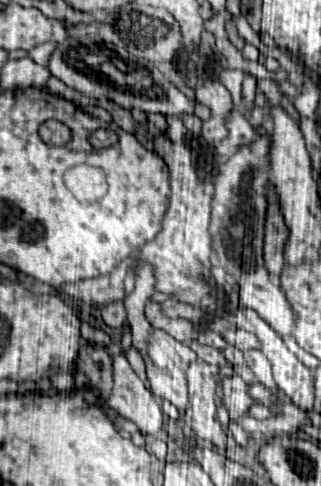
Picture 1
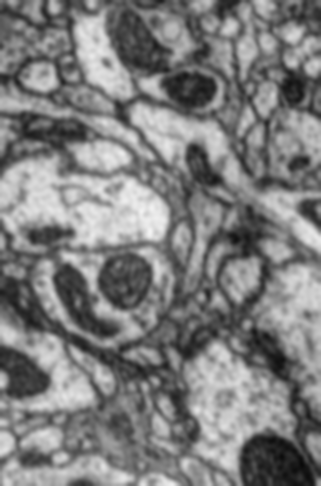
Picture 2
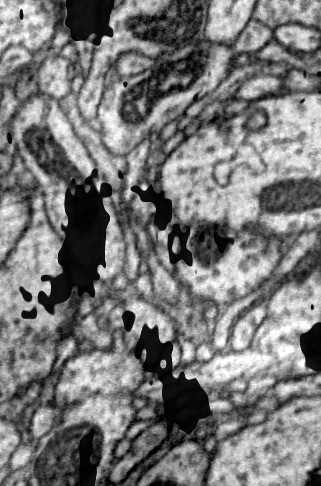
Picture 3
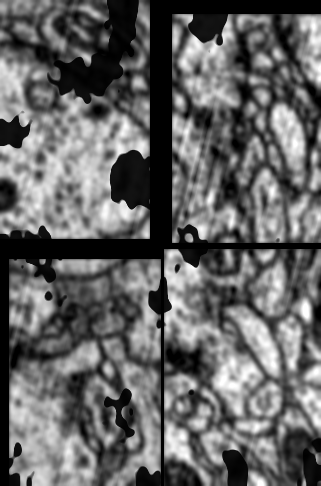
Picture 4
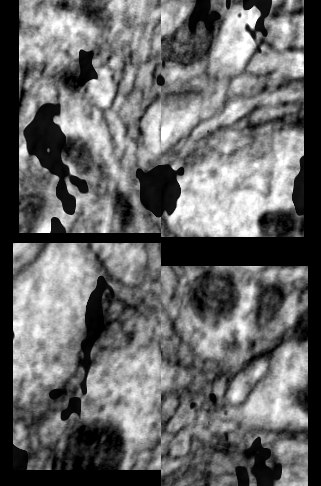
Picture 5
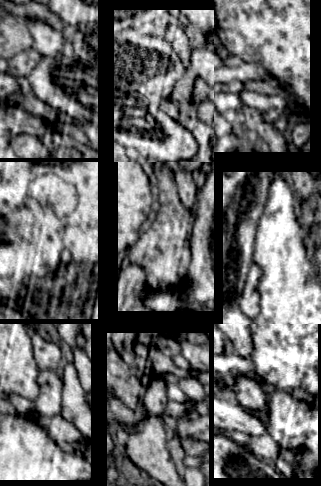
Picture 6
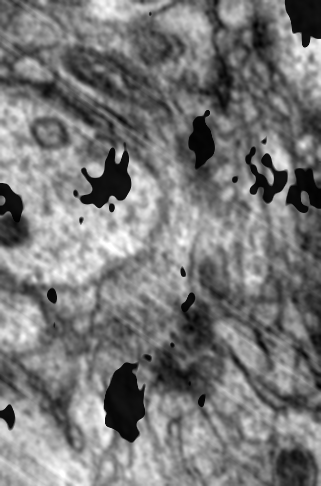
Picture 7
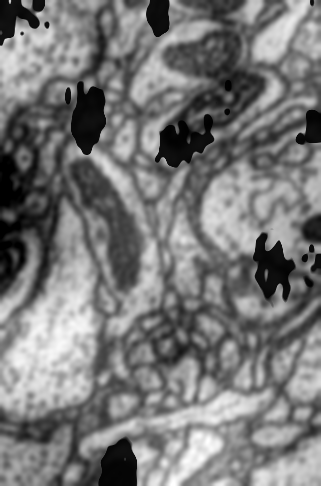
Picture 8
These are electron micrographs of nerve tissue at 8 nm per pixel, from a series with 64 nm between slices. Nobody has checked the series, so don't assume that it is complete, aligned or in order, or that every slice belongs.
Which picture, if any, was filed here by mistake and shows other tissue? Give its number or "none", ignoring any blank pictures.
none

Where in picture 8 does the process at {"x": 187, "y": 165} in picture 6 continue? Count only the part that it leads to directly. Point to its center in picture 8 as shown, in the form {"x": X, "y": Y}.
{"x": 150, "y": 184}

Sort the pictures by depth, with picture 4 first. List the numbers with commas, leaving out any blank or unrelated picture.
4, 7, 1, 6, 8, 3, 5, 2

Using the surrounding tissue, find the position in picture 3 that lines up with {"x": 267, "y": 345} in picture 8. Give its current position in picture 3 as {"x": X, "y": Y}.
{"x": 229, "y": 314}

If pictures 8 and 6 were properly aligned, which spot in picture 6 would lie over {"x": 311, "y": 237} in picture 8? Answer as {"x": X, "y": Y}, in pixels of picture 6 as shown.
{"x": 20, "y": 232}

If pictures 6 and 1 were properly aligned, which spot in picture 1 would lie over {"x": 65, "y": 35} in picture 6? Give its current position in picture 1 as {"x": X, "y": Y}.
{"x": 88, "y": 20}

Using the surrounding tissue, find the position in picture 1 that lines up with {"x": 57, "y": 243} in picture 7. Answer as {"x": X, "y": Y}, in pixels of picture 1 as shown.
{"x": 76, "y": 239}

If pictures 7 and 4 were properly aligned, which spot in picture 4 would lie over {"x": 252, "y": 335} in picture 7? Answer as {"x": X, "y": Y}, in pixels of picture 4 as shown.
{"x": 259, "y": 312}

